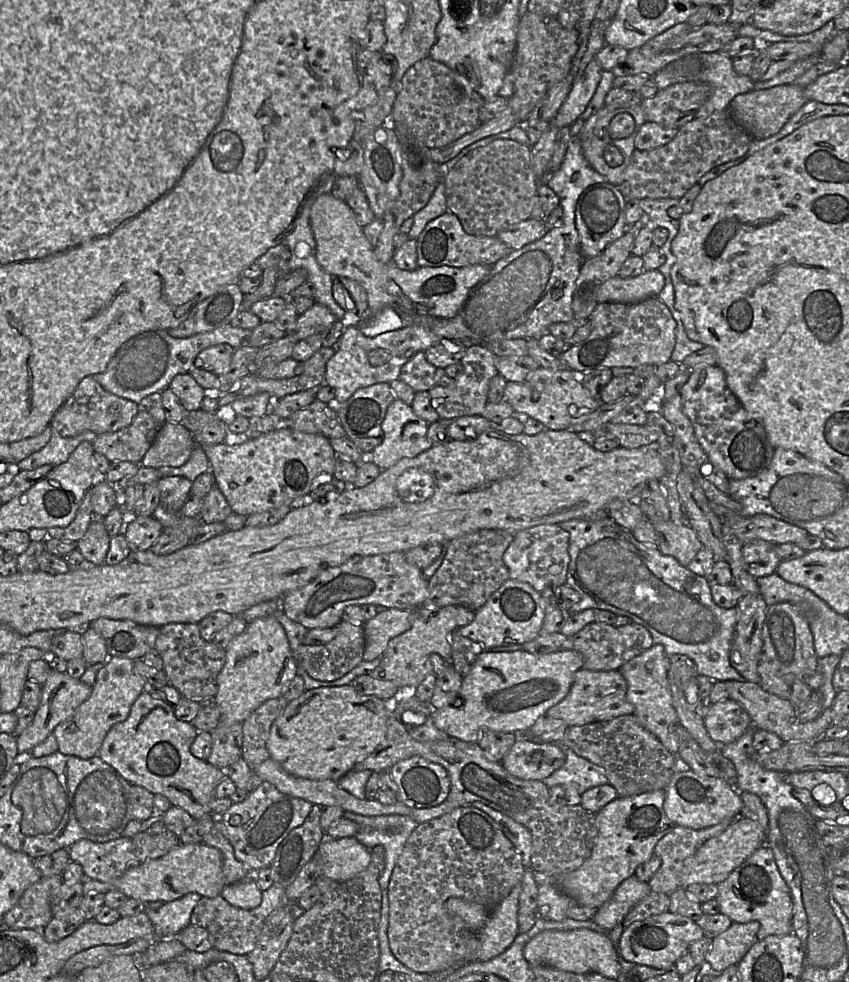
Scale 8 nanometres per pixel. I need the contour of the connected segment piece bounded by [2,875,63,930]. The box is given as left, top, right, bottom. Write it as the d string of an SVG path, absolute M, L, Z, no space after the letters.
M62 875L43 876L2 917L4 924L9 929L43 930L53 917L51 899L62 883Z

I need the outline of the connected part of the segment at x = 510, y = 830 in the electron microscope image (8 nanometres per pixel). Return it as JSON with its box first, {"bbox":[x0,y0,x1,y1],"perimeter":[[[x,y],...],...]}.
{"bbox":[471,801,532,869],"perimeter":[[[473,801],[471,806],[480,809],[497,822],[506,837],[513,843],[517,853],[521,856],[526,869],[531,868],[532,834],[522,824],[511,817],[485,805],[480,801]]]}

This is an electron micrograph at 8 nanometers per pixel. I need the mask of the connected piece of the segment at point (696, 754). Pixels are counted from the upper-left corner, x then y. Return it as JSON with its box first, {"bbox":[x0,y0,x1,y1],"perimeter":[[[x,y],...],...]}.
{"bbox":[676,724,737,788],"perimeter":[[[681,724],[676,728],[679,741],[679,756],[695,773],[719,778],[736,788],[737,772],[733,763],[722,754],[703,750]]]}

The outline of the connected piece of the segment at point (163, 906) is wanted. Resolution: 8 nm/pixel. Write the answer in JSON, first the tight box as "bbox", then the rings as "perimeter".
{"bbox":[145,893,202,939],"perimeter":[[[188,893],[167,903],[145,903],[145,912],[149,916],[156,939],[171,939],[188,925],[193,909],[202,898],[197,893]]]}

